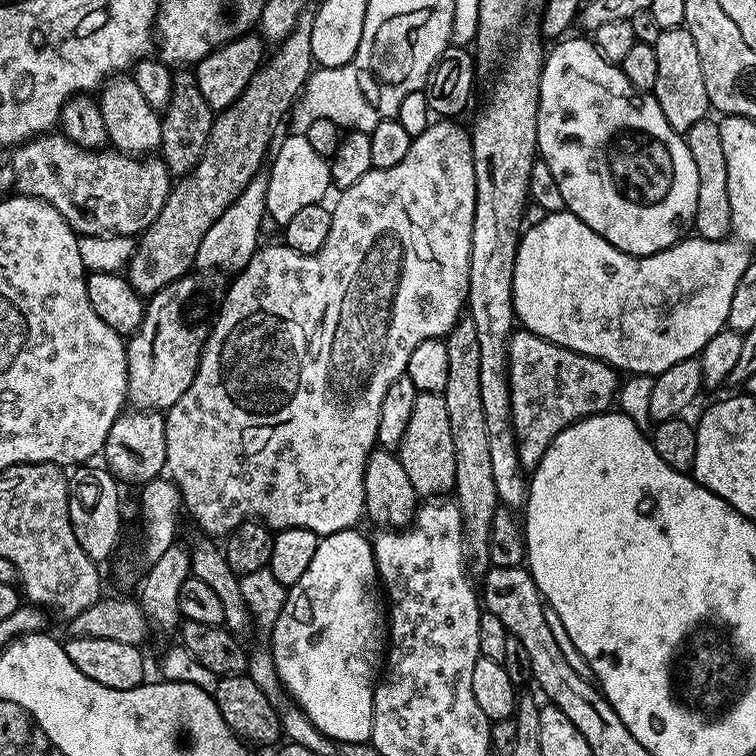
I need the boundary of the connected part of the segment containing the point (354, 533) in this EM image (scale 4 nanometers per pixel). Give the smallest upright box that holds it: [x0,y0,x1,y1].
[270,528,390,744]

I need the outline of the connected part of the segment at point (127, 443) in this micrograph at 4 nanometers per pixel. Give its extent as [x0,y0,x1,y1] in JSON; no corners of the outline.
[102,410,167,486]

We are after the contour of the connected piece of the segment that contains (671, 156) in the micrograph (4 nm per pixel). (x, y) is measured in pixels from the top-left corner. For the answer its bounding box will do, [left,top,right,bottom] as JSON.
[536,39,698,256]

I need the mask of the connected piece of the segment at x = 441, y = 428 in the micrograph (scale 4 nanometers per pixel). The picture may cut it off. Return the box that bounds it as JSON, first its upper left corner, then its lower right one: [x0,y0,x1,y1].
[398,392,456,498]

